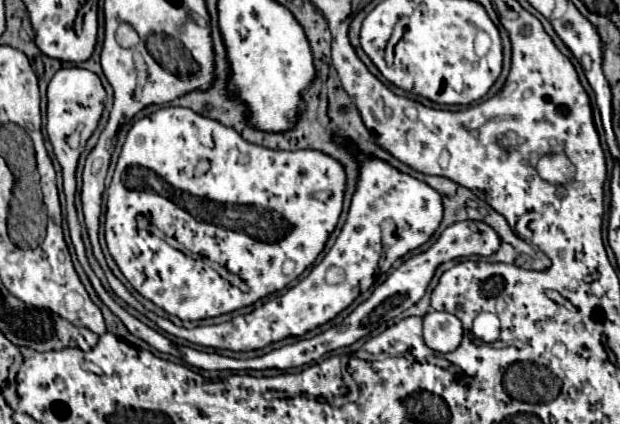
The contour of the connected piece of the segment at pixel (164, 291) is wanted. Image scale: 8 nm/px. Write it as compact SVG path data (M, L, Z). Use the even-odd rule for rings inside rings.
M168 106L160 108L158 112L144 116L138 120L122 146L114 178L108 186L108 202L106 202L106 244L108 250L126 276L126 280L136 288L138 294L160 306L172 316L178 316L180 320L204 320L220 314L234 312L238 308L250 306L256 300L274 294L282 288L286 288L292 280L296 280L308 266L314 264L318 254L324 250L328 236L334 232L342 204L344 204L344 192L346 192L346 170L340 162L334 158L328 158L328 154L320 154L320 150L296 150L296 152L284 152L284 150L270 150L264 146L256 146L246 142L240 134L236 134L232 128L222 126L216 120L204 118L190 108L180 108L180 106ZM192 198L200 202L200 206L192 206ZM144 214L150 218L152 226L156 228L158 234L154 234L148 226L138 222L138 216ZM288 262L294 264L294 270L288 270Z

